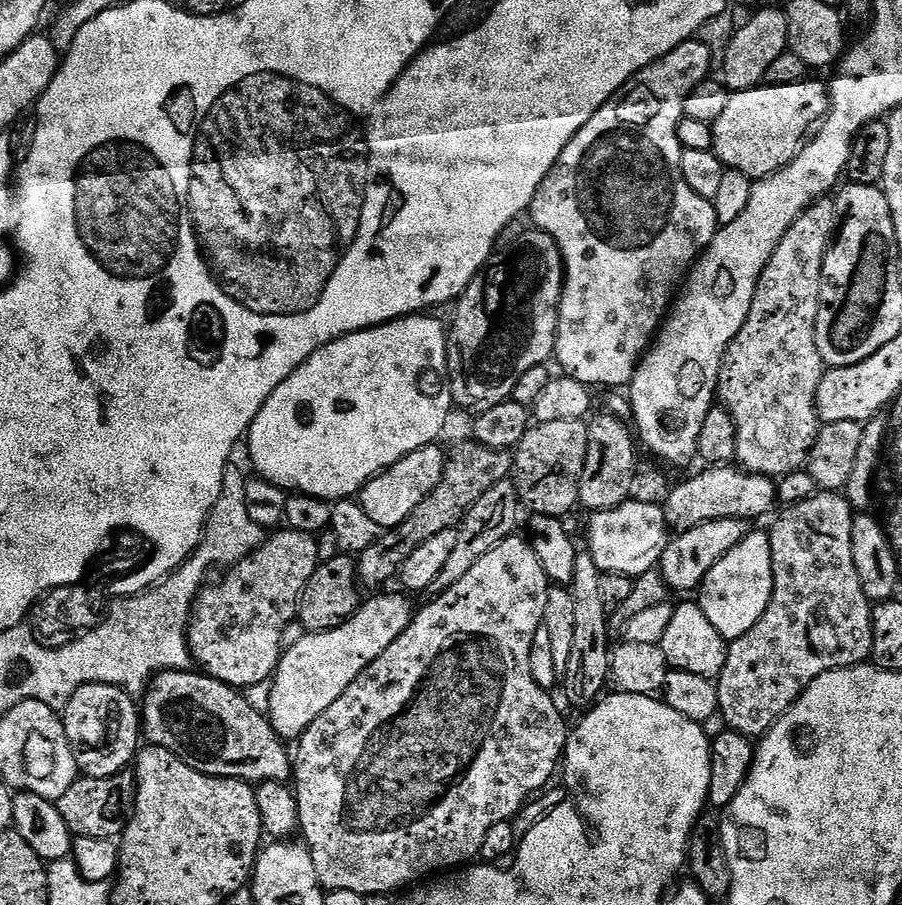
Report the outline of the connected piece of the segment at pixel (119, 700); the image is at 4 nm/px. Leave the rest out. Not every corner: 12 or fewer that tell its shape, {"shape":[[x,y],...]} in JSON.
{"shape":[[87,684],[62,710],[79,775],[110,778],[142,744],[137,701]]}

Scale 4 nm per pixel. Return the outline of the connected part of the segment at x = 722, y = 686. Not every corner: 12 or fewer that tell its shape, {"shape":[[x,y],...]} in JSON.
{"shape":[[854,509],[770,528],[772,600],[728,645],[719,719],[763,737],[872,654]]}

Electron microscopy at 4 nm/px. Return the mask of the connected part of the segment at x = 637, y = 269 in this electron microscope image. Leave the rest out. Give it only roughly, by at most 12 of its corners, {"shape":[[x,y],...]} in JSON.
{"shape":[[682,42],[570,138],[534,194],[564,289],[554,360],[631,385],[712,201],[676,133]]}

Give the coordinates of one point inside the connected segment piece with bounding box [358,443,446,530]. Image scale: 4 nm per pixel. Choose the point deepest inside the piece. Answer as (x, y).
(389, 498)

